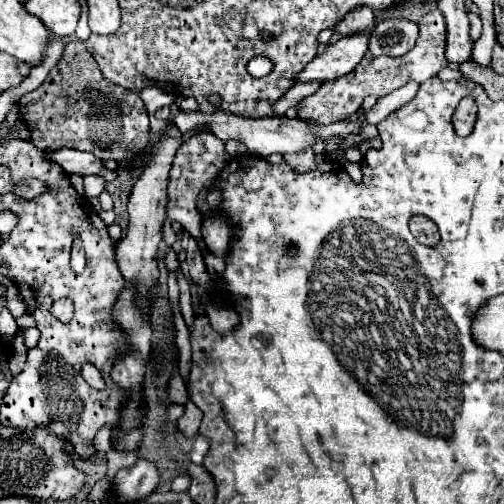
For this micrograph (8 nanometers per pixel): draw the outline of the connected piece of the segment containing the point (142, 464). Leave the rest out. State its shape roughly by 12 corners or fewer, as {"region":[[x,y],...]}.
{"region":[[137,460],[115,474],[115,492],[133,502],[155,490],[155,464]]}

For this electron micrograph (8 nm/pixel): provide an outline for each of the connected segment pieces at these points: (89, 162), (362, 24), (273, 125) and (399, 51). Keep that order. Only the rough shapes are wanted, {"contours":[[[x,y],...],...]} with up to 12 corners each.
{"contours":[[[59,148],[45,154],[67,174],[101,174],[107,182],[113,172],[91,152]],[[355,8],[335,26],[341,36],[369,30],[373,10]],[[227,110],[173,114],[181,134],[239,140],[251,156],[299,152],[347,138],[359,122],[307,126],[299,118],[243,118]],[[407,18],[377,24],[369,42],[373,56],[403,56],[419,28]]]}

